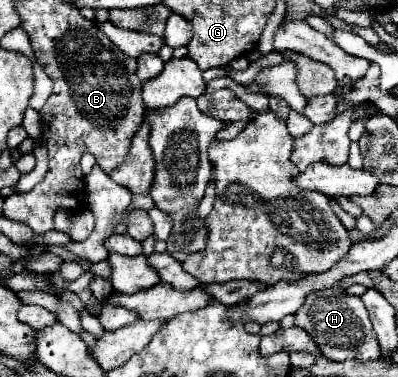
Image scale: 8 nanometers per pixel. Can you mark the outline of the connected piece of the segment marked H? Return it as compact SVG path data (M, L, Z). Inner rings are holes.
M339 291L339 295L333 297L317 297L315 305L311 303L303 305L303 309L299 309L299 313L295 315L295 325L305 329L319 345L323 357L331 361L345 361L345 359L371 361L381 357L377 337L361 297L347 295L345 291Z

